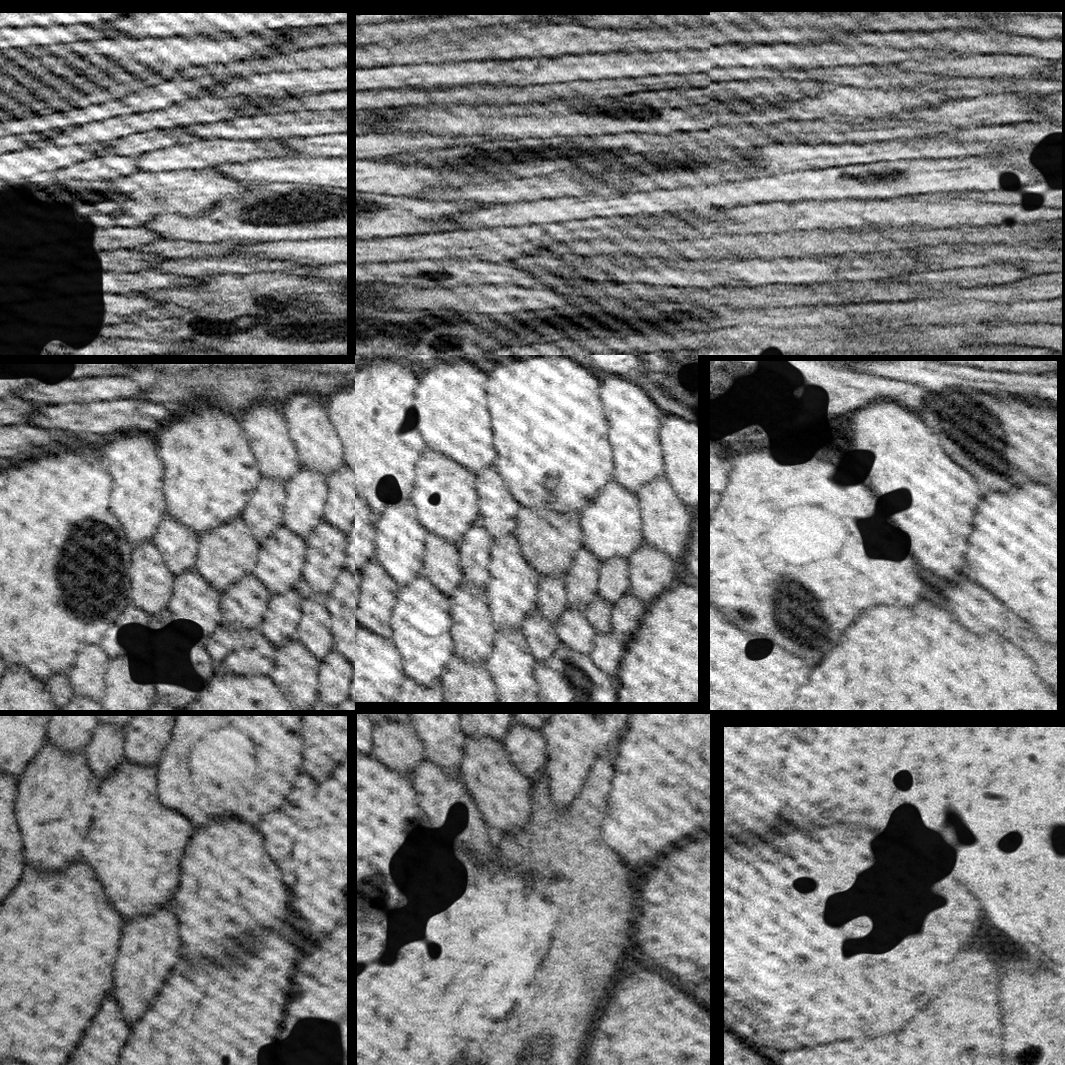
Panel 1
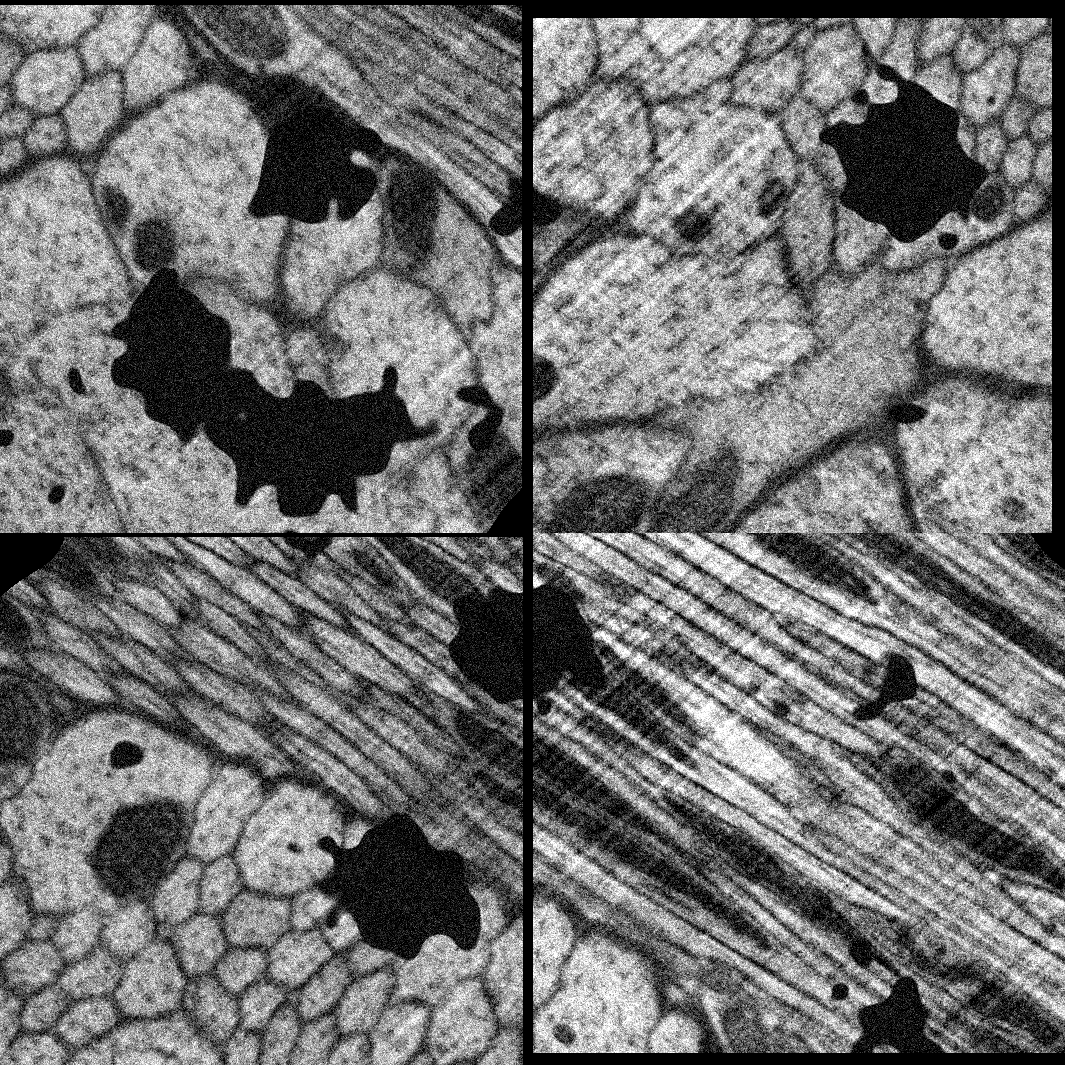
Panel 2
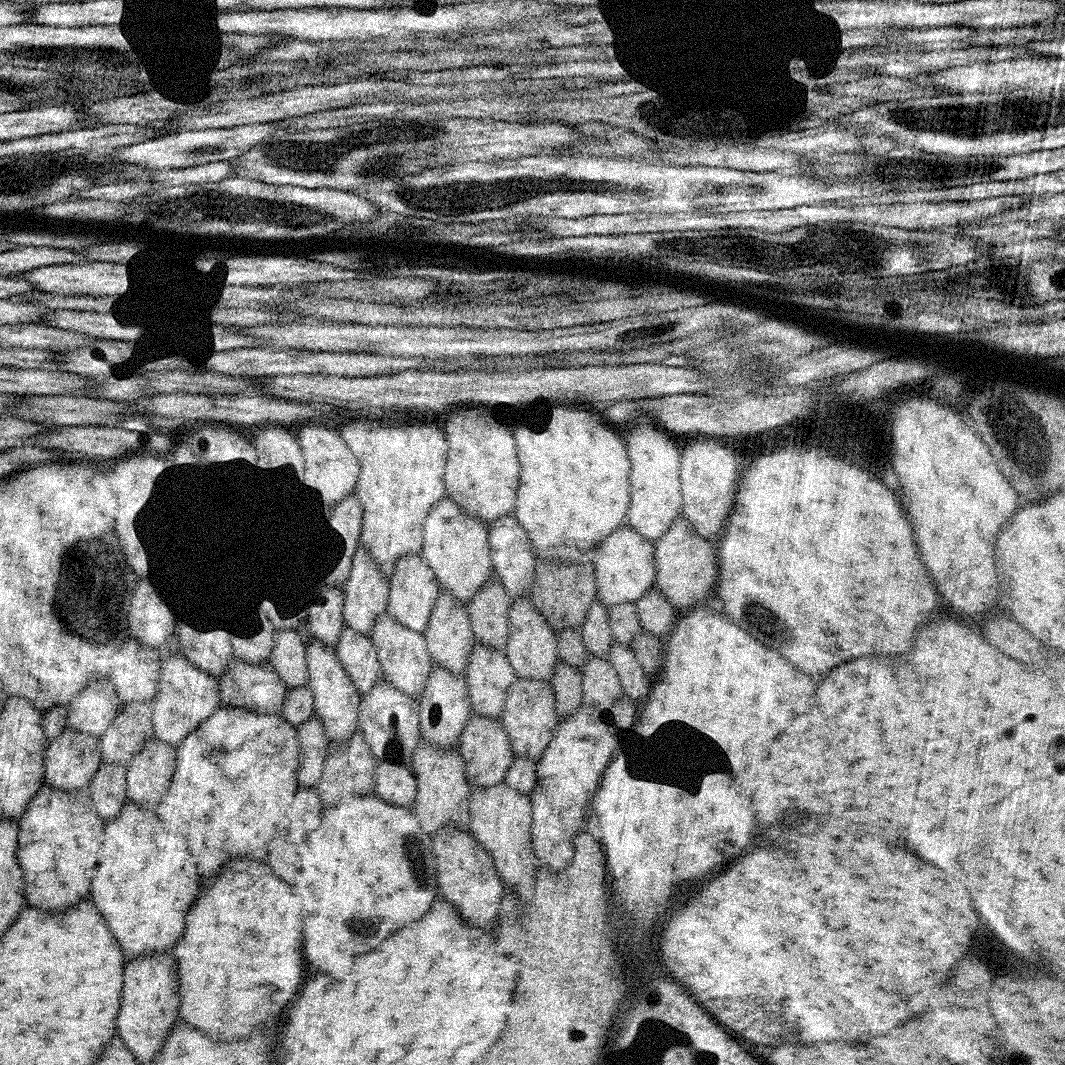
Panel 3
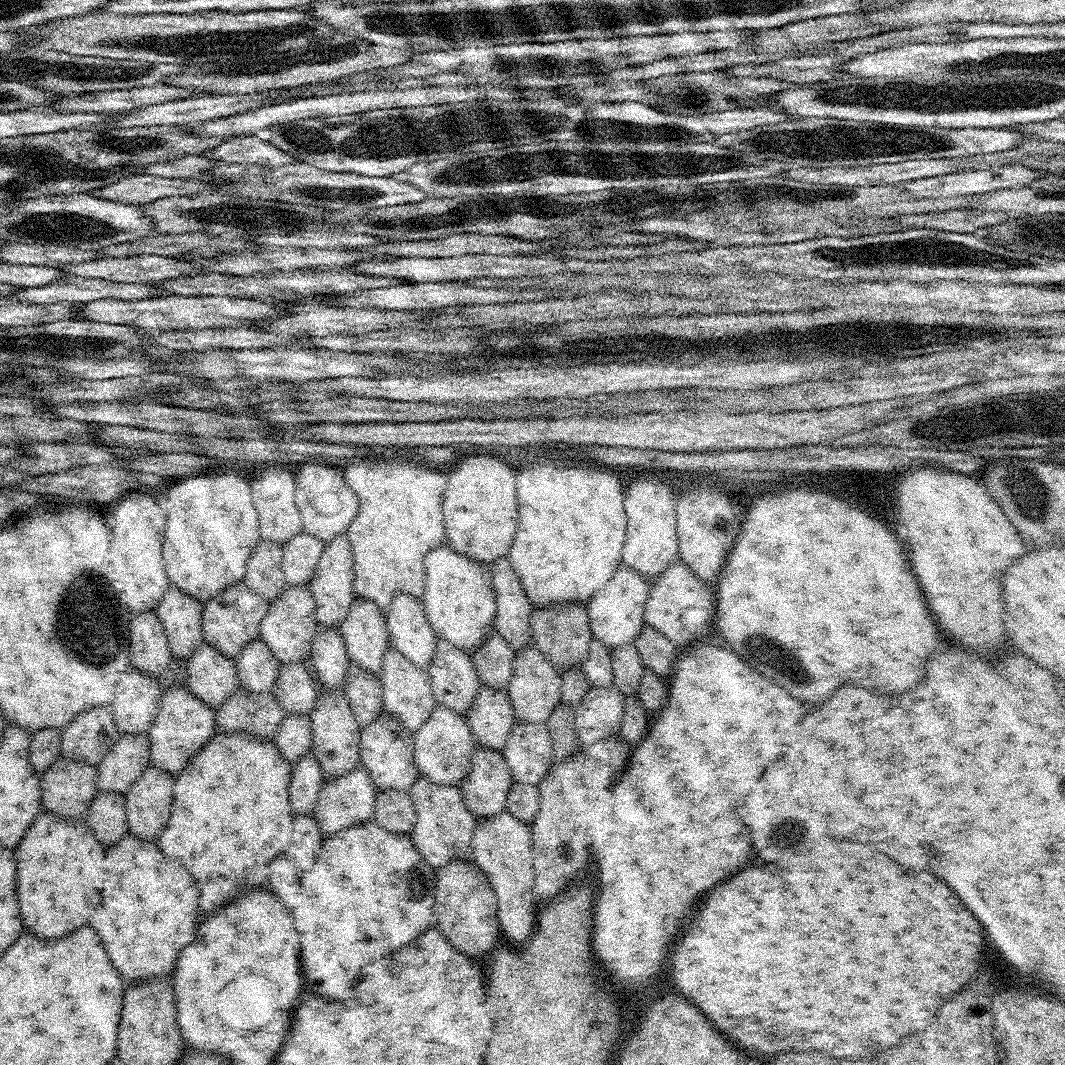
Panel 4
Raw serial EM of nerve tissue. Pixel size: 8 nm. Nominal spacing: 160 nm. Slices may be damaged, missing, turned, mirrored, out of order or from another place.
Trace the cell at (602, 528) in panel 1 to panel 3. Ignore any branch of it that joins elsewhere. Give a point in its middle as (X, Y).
(627, 565)

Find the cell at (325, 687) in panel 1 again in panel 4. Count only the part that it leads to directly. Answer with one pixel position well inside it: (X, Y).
(308, 779)

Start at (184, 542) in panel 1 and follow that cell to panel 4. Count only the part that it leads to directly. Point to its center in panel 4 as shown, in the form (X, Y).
(182, 616)

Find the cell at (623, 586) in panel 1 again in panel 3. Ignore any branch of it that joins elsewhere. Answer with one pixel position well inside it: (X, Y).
(624, 620)

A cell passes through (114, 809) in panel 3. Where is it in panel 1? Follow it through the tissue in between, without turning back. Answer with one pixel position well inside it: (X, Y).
(107, 750)

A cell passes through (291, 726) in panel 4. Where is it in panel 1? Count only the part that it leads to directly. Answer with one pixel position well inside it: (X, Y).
(296, 672)

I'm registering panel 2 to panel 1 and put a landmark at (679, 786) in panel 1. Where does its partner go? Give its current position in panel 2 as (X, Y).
(1020, 305)

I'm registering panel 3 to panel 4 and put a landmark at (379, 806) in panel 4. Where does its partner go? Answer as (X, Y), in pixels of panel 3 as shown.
(380, 801)

